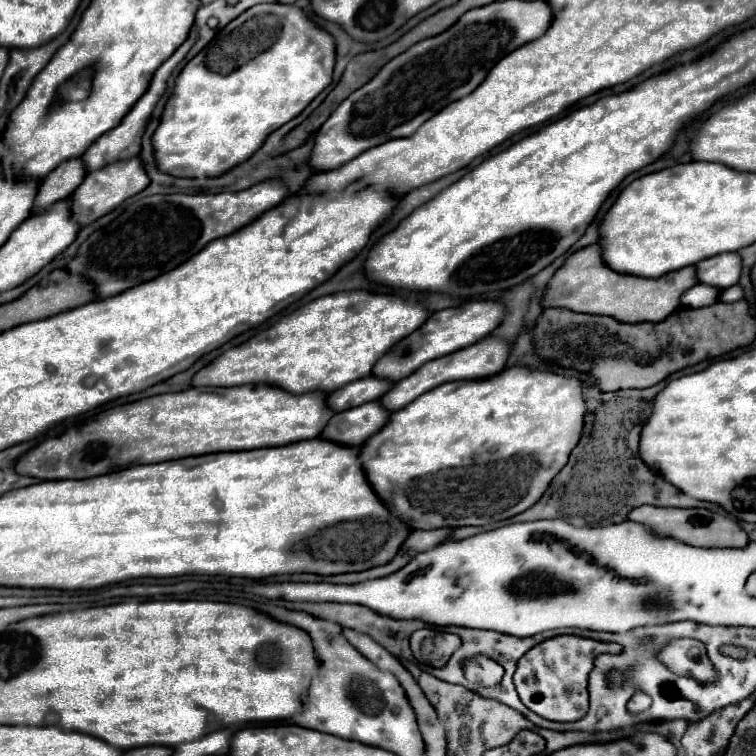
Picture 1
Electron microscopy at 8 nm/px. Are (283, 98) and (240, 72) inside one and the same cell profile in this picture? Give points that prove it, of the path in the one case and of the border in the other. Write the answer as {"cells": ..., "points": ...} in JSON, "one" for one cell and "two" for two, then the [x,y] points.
{"cells":"one","points":[[277,92]]}

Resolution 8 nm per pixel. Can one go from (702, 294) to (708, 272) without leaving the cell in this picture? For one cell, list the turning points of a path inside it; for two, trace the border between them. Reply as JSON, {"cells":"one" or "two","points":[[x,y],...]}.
{"cells":"two","points":[[700,283],[716,286],[717,288],[722,289]]}

